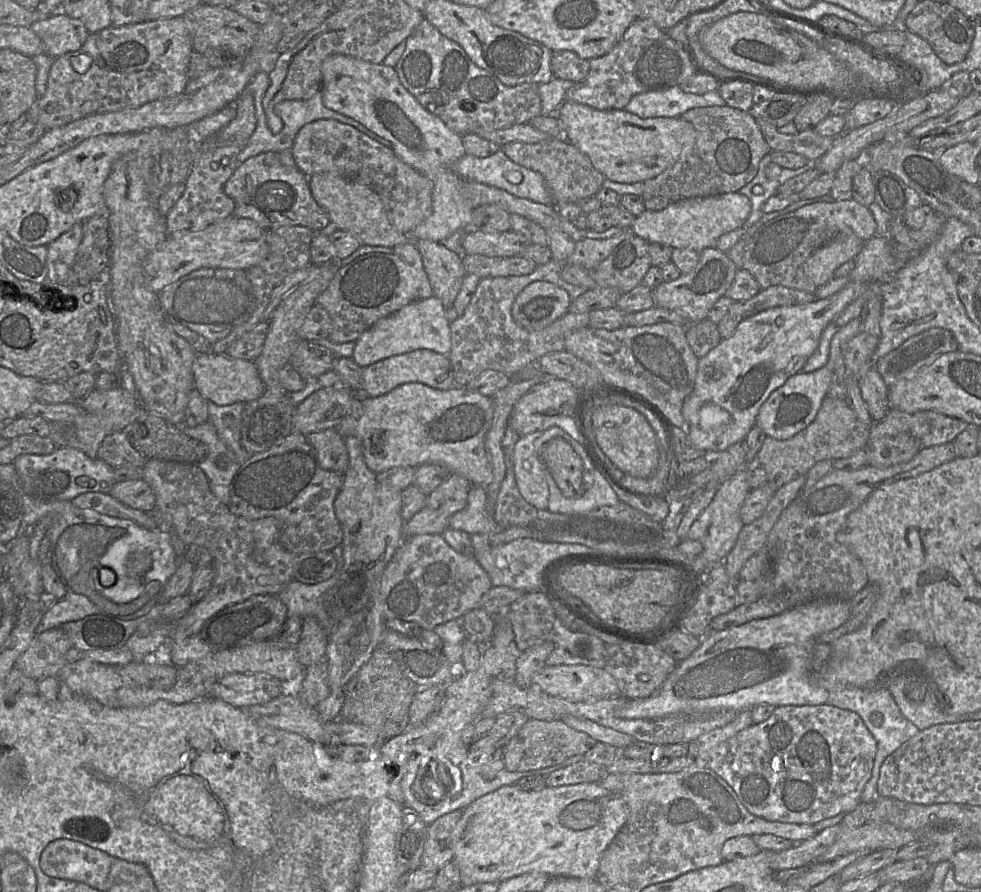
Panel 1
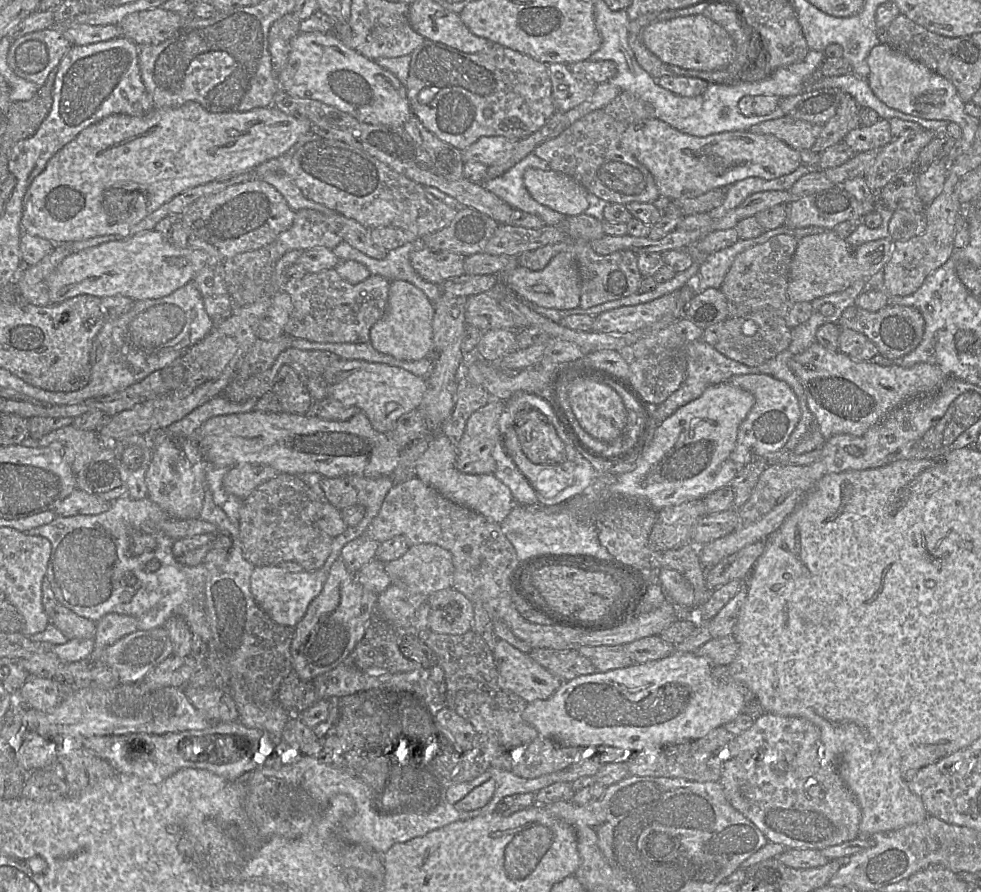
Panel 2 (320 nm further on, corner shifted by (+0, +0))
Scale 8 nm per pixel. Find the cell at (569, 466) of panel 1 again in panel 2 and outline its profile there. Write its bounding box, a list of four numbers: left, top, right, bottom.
[515,405,565,464]

